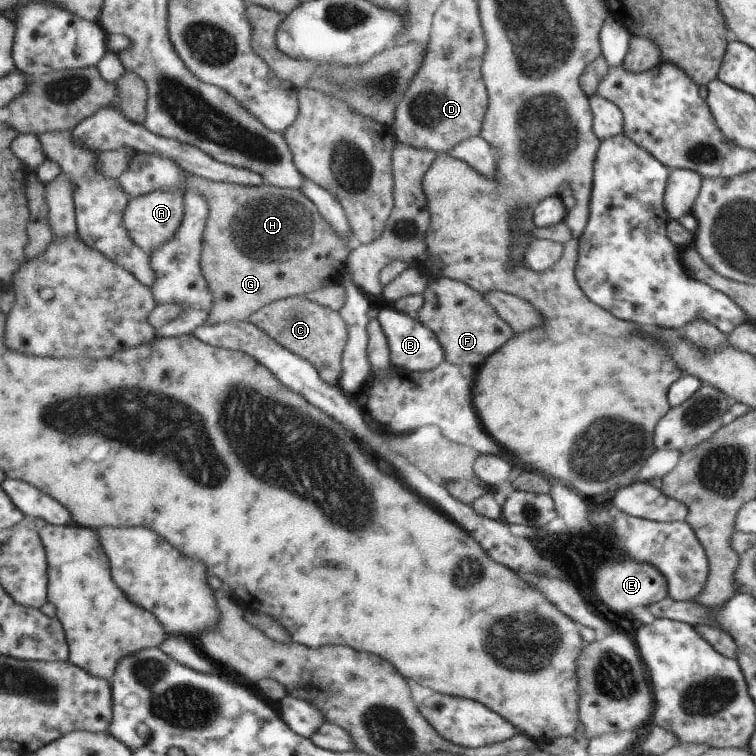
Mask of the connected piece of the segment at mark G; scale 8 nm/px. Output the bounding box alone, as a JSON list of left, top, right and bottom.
[186,174,304,324]

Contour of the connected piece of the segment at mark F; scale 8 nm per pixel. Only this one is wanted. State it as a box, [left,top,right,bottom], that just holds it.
[418,278,514,366]

